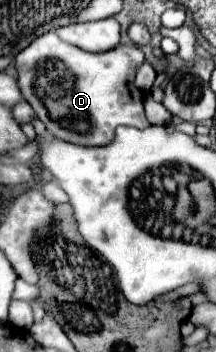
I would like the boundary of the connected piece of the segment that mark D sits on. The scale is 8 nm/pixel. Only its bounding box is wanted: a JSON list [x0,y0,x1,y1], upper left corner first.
[16,31,150,147]

